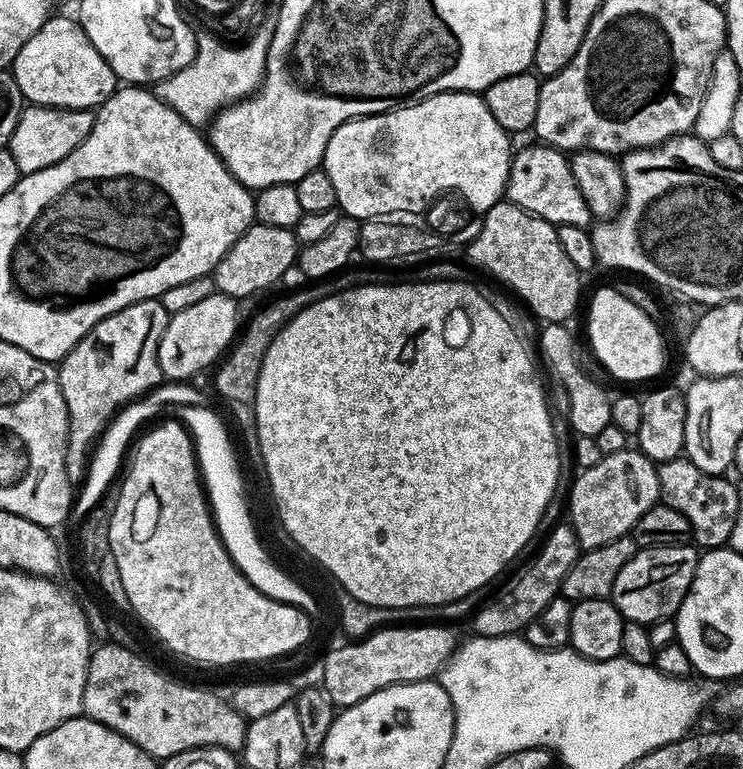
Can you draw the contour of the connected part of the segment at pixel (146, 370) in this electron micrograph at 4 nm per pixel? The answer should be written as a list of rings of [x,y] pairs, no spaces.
[[[159,299],[139,300],[102,322],[98,322],[65,354],[58,364],[58,382],[62,386],[62,398],[68,407],[68,445],[66,446],[66,474],[73,482],[80,482],[88,474],[90,457],[105,429],[113,421],[118,410],[137,398],[151,392],[161,383],[158,362],[158,342],[168,325],[168,312]]]

